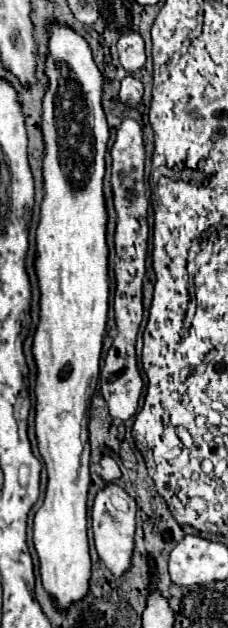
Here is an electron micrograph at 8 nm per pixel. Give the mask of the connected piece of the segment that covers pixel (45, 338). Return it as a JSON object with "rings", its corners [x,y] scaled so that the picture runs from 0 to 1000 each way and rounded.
{"rings":[[[219,38],[219,86],[202,99],[202,118],[219,127],[202,156],[193,156],[193,226],[202,226],[202,245],[193,245],[193,322],[184,322],[184,341],[175,341],[175,357],[167,357],[167,376],[158,376],[158,436],[175,449],[175,513],[149,532],[149,548],[140,561],[167,580],[167,599],[158,599],[158,697],[167,697],[167,717],[175,726],[193,729],[202,752],[211,752],[211,774],[202,774],[202,790],[175,806],[175,812],[149,822],[149,869],[167,879],[175,892],[175,914],[184,914],[184,930],[211,939],[219,949],[246,952],[246,962],[281,971],[316,959],[351,955],[386,943],[386,924],[395,924],[395,882],[386,882],[386,828],[377,828],[377,793],[386,793],[386,777],[395,777],[395,752],[386,752],[386,732],[395,732],[395,707],[386,707],[386,646],[395,634],[421,621],[430,608],[430,592],[439,592],[439,557],[447,557],[447,538],[456,538],[456,522],[465,522],[465,506],[474,506],[474,471],[482,471],[482,446],[474,446],[474,392],[465,392],[465,325],[456,325],[456,306],[447,306],[447,283],[465,271],[456,258],[456,242],[465,229],[482,220],[482,207],[465,197],[465,185],[439,166],[447,153],[447,118],[421,108],[404,96],[404,83],[360,57],[342,57],[316,45],[263,41],[263,38]]]}

